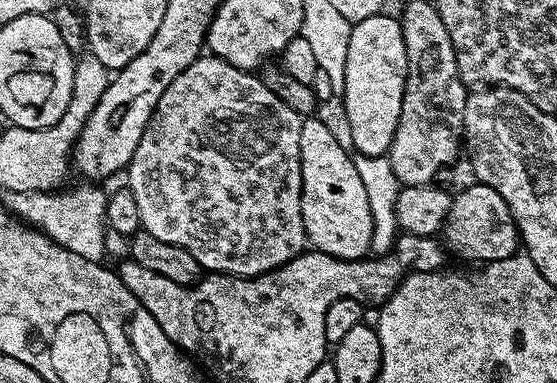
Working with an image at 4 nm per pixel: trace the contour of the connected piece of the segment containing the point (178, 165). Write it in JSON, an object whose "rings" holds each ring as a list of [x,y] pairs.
{"rings":[[[212,54],[200,55],[173,82],[169,82],[169,90],[161,94],[157,106],[151,112],[149,122],[145,126],[145,134],[141,134],[141,142],[137,142],[137,150],[131,163],[125,169],[125,177],[129,183],[129,191],[137,198],[137,211],[141,213],[142,231],[153,234],[153,238],[161,238],[161,242],[169,242],[173,246],[181,246],[197,258],[200,269],[221,276],[260,276],[272,272],[295,256],[301,255],[308,247],[307,231],[301,218],[301,126],[303,120],[289,105],[263,86],[258,75],[243,71],[229,62]]]}

